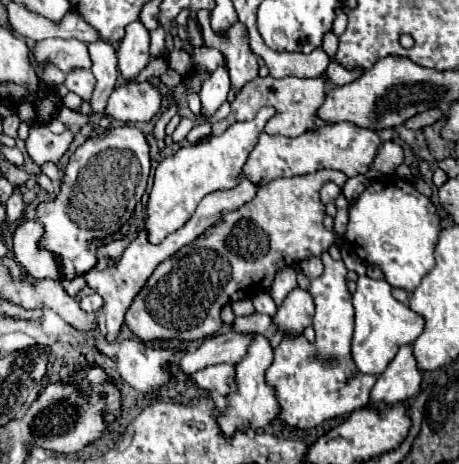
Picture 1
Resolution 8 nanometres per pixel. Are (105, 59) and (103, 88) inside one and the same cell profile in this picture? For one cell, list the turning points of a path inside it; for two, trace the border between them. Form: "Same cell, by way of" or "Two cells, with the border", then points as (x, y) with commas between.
Same cell, by way of (99, 74)

